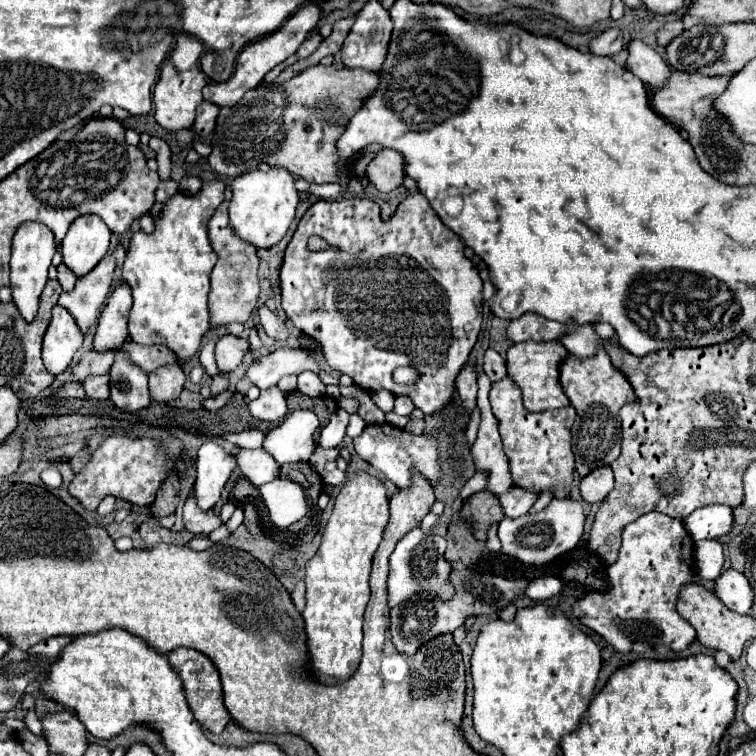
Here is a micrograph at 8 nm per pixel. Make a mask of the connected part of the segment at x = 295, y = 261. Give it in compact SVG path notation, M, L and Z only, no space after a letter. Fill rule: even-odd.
M412 194L406 200L402 200L396 208L396 212L392 214L390 220L382 220L380 218L380 208L376 202L368 200L368 198L340 198L340 200L318 200L314 202L306 214L302 216L286 252L284 252L284 262L280 268L280 286L282 286L282 310L286 312L286 316L294 322L294 326L298 330L302 330L304 334L308 334L310 338L314 338L326 356L326 362L338 370L340 374L348 374L362 390L366 392L376 392L376 390L390 390L394 394L408 394L414 402L414 406L418 410L422 410L424 414L434 414L438 410L442 410L450 398L452 398L452 390L454 390L454 380L460 372L460 368L466 364L468 354L472 350L472 346L476 344L480 326L482 326L482 280L478 276L478 270L474 268L474 264L470 260L464 258L462 254L464 244L458 240L458 236L454 232L448 232L448 228L442 224L442 220L436 216L436 212L430 208L428 200L422 194ZM310 236L320 236L322 240L326 240L324 250L310 250L308 248L308 240ZM398 366L412 366L418 370L420 378L418 382L410 384L410 386L402 386L392 382L392 372Z

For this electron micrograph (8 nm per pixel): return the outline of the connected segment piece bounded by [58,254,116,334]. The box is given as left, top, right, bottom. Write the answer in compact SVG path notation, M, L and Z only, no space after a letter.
M106 254L92 272L78 278L76 288L72 292L62 292L62 296L58 300L58 304L64 306L76 318L76 322L84 334L94 324L94 320L110 292L114 268L116 268L116 258L112 254Z

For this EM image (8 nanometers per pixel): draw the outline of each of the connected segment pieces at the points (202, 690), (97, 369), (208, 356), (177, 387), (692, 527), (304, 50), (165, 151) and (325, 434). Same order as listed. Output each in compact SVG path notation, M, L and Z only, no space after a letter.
M176 648L174 652L168 654L170 664L176 668L176 672L180 674L182 682L184 682L184 692L186 692L186 700L194 712L196 722L206 728L212 734L222 734L222 730L226 728L226 724L230 722L230 714L224 706L222 700L222 684L220 684L220 676L216 666L212 664L212 660L196 650L190 648Z
M88 350L82 356L80 364L78 366L72 366L72 370L74 370L74 376L78 376L80 380L84 380L84 378L88 378L92 374L108 374L112 360L114 360L114 352L98 354L98 352Z
M214 339L209 340L201 349L199 354L199 361L205 368L206 372L211 378L214 378L219 374L219 370L216 366L214 350L216 341Z
M168 364L158 368L156 372L150 374L150 396L156 402L168 402L168 400L176 400L182 392L186 374L180 368L180 364Z
M712 504L692 512L684 520L686 530L694 540L720 540L734 528L734 514L730 506Z
M312 32L306 40L304 40L304 44L298 48L298 52L296 52L296 56L298 58L306 58L306 56L310 56L316 48L318 48L318 44L322 42L322 38L316 34L316 32Z
M150 138L150 148L156 152L156 162L158 162L158 174L162 180L170 178L170 148L164 140L160 138Z
M338 408L332 414L330 422L322 428L320 438L316 442L316 448L338 448L340 442L344 440L344 436L346 436L348 418L350 418L350 414L346 410L342 410L342 408Z

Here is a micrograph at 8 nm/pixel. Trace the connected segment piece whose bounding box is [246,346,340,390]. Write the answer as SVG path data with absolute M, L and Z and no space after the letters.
M278 348L274 352L270 352L268 356L262 356L258 360L254 360L250 364L250 368L246 370L246 376L250 378L252 384L256 384L260 390L264 388L270 388L274 384L278 384L278 380L286 374L302 374L302 372L314 372L318 374L318 378L330 386L340 386L338 378L334 378L332 374L328 374L318 362L316 358L312 356L310 350L304 350L304 348Z

